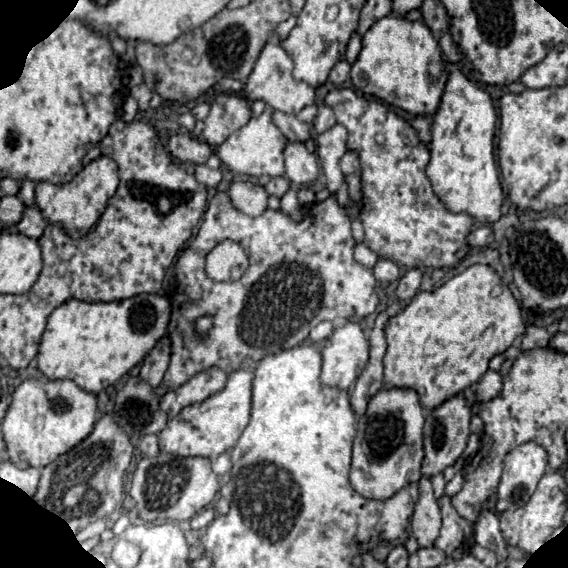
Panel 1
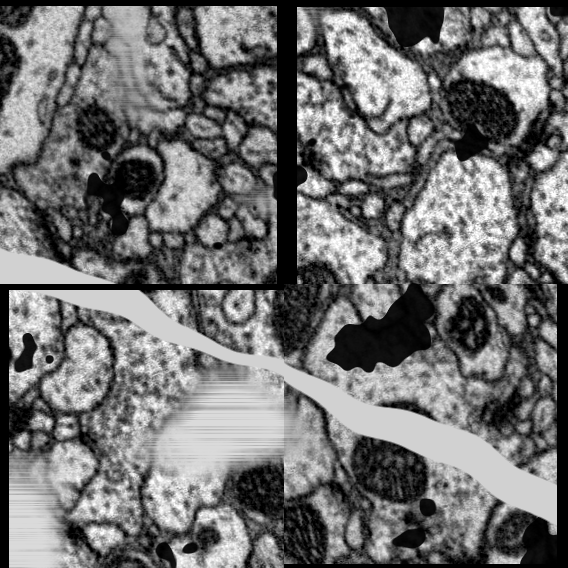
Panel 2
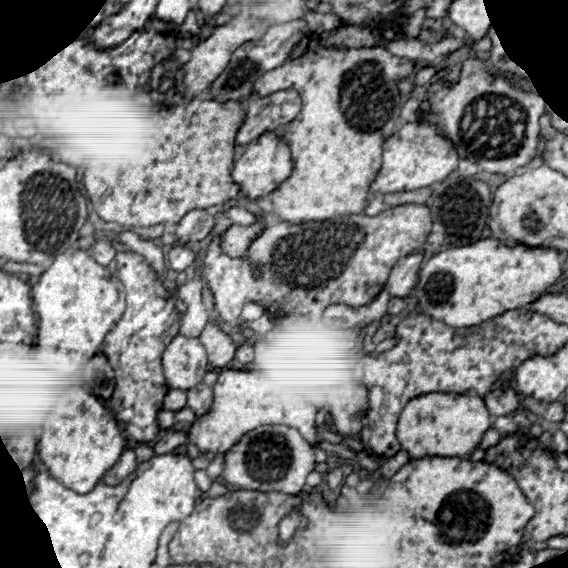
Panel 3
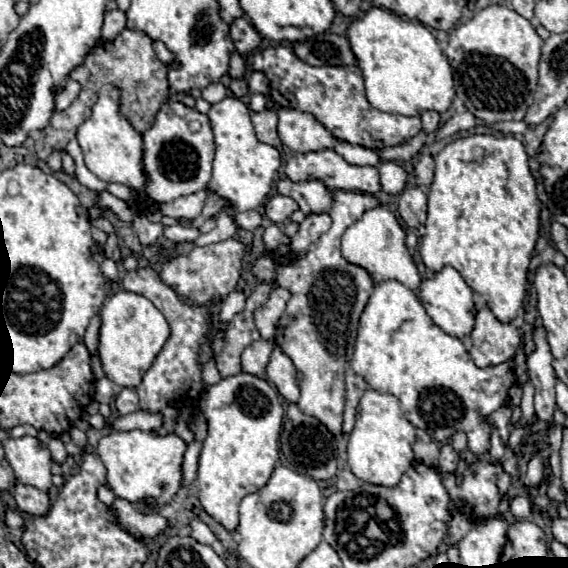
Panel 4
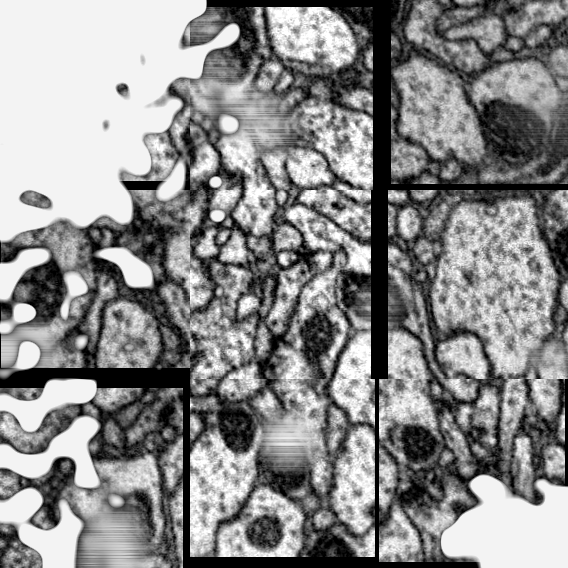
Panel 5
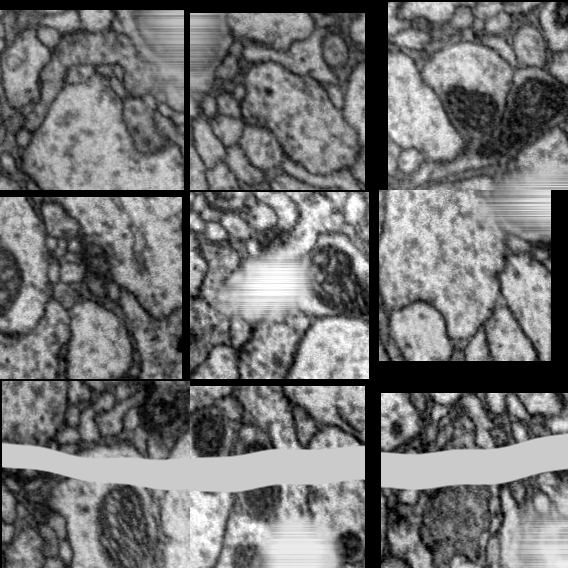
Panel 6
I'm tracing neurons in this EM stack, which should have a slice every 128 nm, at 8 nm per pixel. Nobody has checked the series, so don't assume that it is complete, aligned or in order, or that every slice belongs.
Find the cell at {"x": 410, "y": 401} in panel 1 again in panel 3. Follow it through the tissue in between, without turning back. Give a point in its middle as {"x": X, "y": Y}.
{"x": 236, "y": 81}

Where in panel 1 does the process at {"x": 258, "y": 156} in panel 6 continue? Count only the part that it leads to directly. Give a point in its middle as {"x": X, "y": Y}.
{"x": 349, "y": 164}

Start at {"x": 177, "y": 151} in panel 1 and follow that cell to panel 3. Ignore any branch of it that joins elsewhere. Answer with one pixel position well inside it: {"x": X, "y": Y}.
{"x": 347, "y": 398}

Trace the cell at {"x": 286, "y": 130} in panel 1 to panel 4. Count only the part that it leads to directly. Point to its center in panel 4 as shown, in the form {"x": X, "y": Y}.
{"x": 266, "y": 124}

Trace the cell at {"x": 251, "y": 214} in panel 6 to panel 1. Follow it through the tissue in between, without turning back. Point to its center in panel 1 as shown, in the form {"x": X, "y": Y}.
{"x": 251, "y": 199}

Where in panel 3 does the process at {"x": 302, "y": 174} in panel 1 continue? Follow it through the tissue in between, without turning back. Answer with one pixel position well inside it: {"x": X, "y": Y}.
{"x": 221, "y": 351}

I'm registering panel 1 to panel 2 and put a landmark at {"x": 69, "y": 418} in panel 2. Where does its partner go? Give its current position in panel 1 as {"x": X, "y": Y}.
{"x": 44, "y": 233}

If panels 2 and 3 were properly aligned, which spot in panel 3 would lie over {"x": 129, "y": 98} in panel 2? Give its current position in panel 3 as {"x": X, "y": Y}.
{"x": 207, "y": 506}

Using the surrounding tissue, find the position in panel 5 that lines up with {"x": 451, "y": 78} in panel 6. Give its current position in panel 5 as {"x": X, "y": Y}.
{"x": 494, "y": 98}

